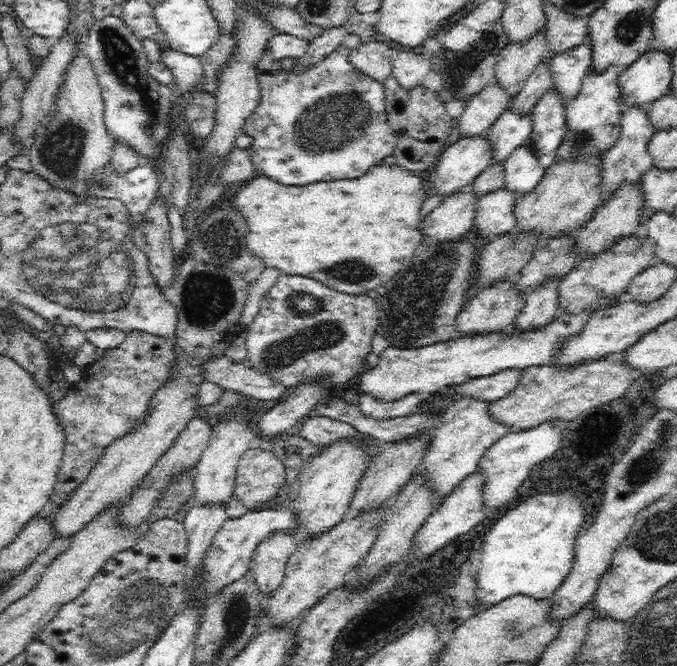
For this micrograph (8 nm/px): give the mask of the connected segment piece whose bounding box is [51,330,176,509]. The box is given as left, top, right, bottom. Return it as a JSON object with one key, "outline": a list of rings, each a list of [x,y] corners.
{"outline":[[[141,330],[128,332],[126,340],[116,346],[108,348],[103,357],[98,357],[94,362],[84,367],[81,372],[81,379],[69,386],[69,391],[64,398],[52,404],[54,413],[66,433],[65,448],[56,476],[56,484],[51,494],[51,500],[57,509],[71,497],[73,493],[86,480],[94,465],[104,455],[113,440],[120,439],[133,431],[144,420],[149,402],[158,388],[166,384],[166,378],[172,374],[174,364],[174,341],[162,336],[148,334]]]}

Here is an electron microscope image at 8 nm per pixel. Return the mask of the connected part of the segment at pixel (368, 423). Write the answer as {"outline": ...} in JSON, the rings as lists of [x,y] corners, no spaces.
{"outline":[[[327,394],[317,402],[312,410],[313,414],[328,417],[352,425],[363,435],[378,439],[383,443],[398,442],[406,438],[414,438],[418,434],[428,434],[430,444],[425,452],[422,463],[425,482],[435,492],[438,504],[454,490],[474,470],[478,470],[484,453],[507,432],[512,431],[507,424],[500,424],[489,413],[490,403],[472,396],[462,396],[450,401],[441,413],[414,412],[408,416],[398,418],[380,418],[376,420],[366,416],[355,405],[352,398],[338,398],[334,394]]]}

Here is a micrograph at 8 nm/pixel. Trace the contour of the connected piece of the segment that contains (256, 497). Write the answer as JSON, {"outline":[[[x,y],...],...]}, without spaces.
{"outline":[[[253,445],[239,460],[235,478],[237,499],[249,510],[272,500],[286,482],[286,469],[272,451]]]}

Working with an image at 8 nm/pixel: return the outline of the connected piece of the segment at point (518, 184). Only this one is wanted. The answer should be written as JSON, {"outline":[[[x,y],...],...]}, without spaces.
{"outline":[[[527,141],[514,148],[503,163],[505,188],[512,193],[530,193],[542,180],[545,170],[542,169],[538,156],[533,151],[533,144]]]}

